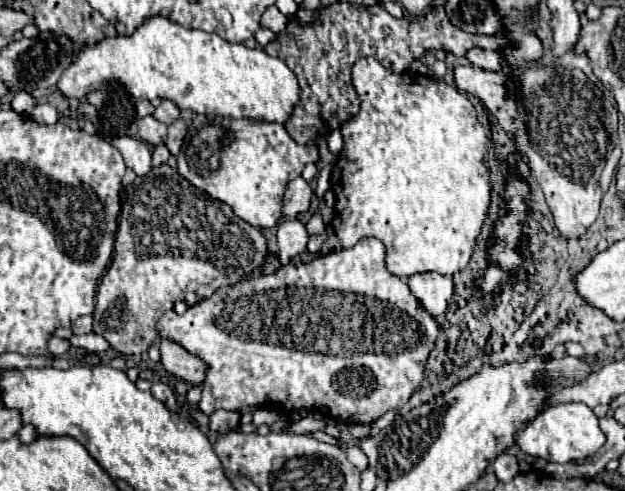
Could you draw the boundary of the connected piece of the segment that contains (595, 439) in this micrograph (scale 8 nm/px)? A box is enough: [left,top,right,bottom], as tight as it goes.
[517,403,605,463]

